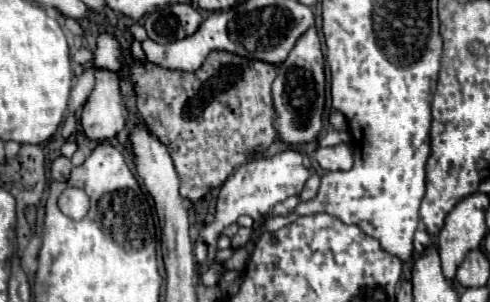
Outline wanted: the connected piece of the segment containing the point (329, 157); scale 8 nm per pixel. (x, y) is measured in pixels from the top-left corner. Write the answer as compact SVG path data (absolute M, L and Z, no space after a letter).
M339 143L333 147L317 148L309 156L305 156L303 161L308 164L308 159L315 159L325 171L339 171L339 169L351 169L353 165L353 155L351 147L347 143Z

